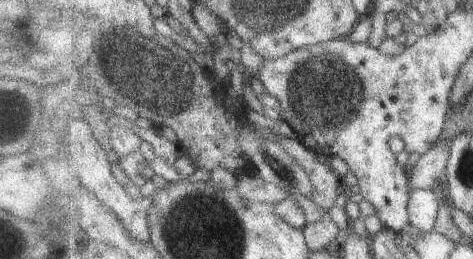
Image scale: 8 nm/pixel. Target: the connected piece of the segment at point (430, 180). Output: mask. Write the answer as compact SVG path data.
M453 139L445 141L435 141L435 145L423 153L419 158L414 159L414 164L410 167L411 185L413 188L425 188L434 190L443 189L442 199L449 203L451 209L454 208L453 202L445 193L446 167L450 158Z

